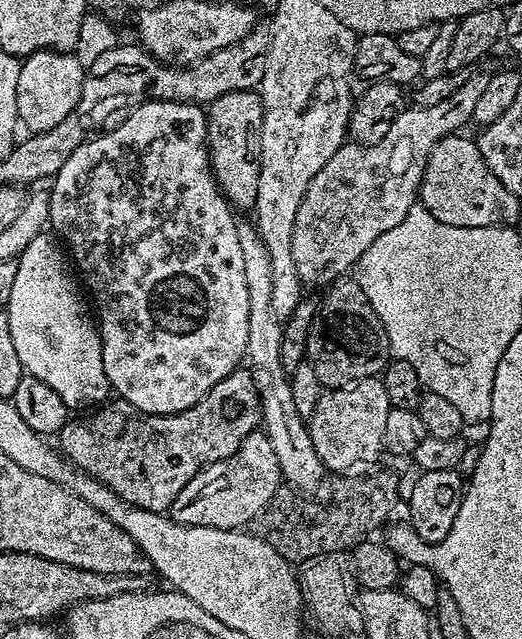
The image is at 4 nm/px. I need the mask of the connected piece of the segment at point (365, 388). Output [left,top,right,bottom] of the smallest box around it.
[309,377,391,472]

